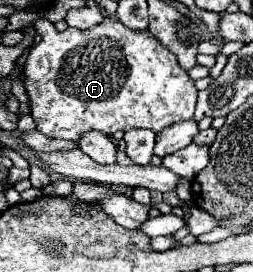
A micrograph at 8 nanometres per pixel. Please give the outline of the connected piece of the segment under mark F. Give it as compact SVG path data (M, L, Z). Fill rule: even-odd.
M40 17L34 23L40 33L40 43L30 47L26 59L26 93L30 97L32 117L40 133L52 139L68 139L78 141L84 131L98 129L106 135L130 129L150 129L154 133L170 127L178 121L186 121L194 117L198 89L194 81L188 77L172 51L168 51L150 31L132 31L122 21L104 17L102 23L88 31L66 29L62 33L56 27Z

